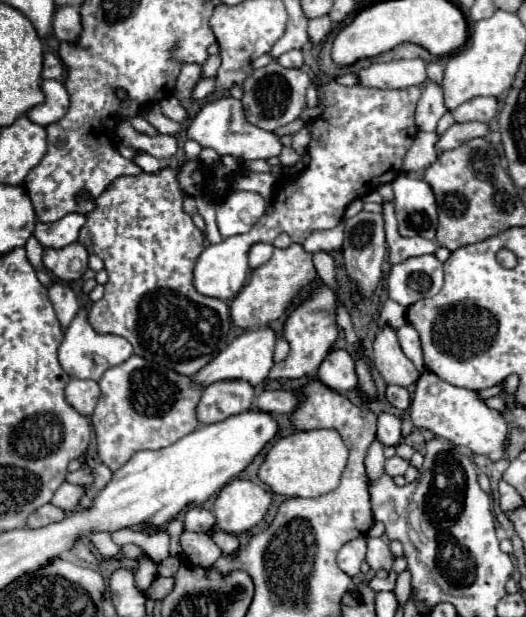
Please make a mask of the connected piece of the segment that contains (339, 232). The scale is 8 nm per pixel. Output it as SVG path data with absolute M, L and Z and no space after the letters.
M340 221L334 229L326 229L326 231L314 231L304 243L302 247L308 253L314 253L318 249L322 251L340 251L342 249L342 241L344 241L344 221Z

